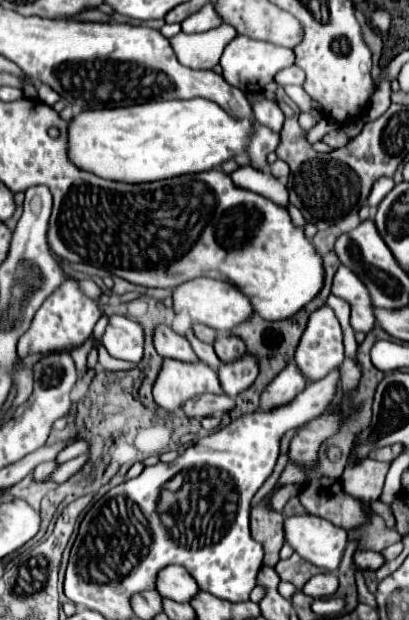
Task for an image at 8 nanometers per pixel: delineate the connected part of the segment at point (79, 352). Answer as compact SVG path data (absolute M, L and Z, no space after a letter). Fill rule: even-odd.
M86 339L86 341L84 341L84 345L82 345L80 349L74 349L74 351L70 353L70 355L72 355L72 359L76 361L76 367L80 369L80 373L84 373L88 351L92 351L92 343L90 343L90 339Z

